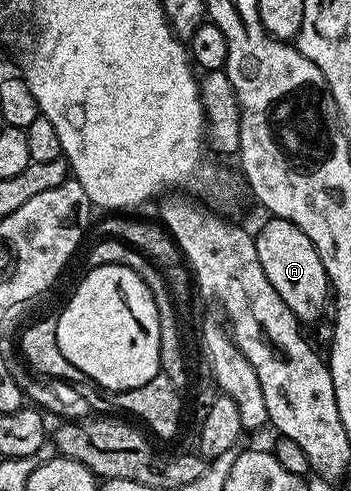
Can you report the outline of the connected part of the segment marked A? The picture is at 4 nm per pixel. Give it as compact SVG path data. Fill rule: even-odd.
M271 217L266 221L255 235L257 256L263 265L264 274L299 323L308 325L323 314L325 306L327 309L330 300L327 273L311 240L304 232L300 232L300 228L283 218Z

